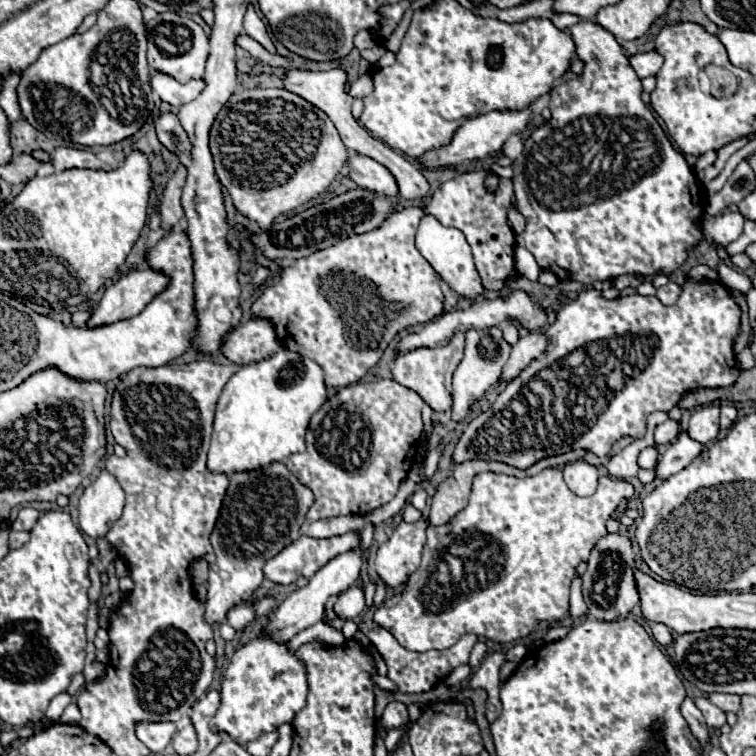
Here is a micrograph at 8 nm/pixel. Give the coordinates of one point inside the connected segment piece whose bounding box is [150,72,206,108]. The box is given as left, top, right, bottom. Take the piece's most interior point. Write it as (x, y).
(176, 94)

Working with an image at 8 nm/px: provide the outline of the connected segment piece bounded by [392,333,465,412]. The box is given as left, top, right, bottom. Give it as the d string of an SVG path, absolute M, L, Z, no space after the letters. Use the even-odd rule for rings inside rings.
M464 334L454 336L444 348L422 348L414 350L410 354L402 354L394 360L392 376L398 384L414 390L420 394L420 398L432 406L434 412L446 412L452 406L452 374L462 360L464 354Z

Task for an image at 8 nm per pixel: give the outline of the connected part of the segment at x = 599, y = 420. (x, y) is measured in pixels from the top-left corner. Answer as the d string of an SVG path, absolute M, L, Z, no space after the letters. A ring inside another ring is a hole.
M686 282L676 304L664 306L656 296L620 296L604 300L598 290L582 290L576 300L564 304L556 320L546 328L548 348L534 358L508 386L496 402L468 422L454 446L452 462L496 460L516 468L528 468L546 456L570 450L588 450L606 456L622 436L642 438L646 418L654 410L672 410L684 392L696 388L732 386L740 374L732 350L732 340L740 328L740 308L720 282Z

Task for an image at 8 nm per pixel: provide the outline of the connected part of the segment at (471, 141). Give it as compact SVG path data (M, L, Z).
M522 108L522 110L494 110L494 112L488 112L488 114L480 114L476 118L470 118L464 126L458 128L458 132L454 134L454 140L444 146L442 150L434 150L430 154L424 154L418 162L428 166L428 168L434 168L434 166L454 166L454 164L460 164L460 162L466 162L466 160L476 160L476 158L486 158L486 156L492 156L496 152L500 152L500 148L504 146L504 142L514 136L514 134L520 134L526 130L528 122L530 122L530 116L532 116L532 110L530 108Z

